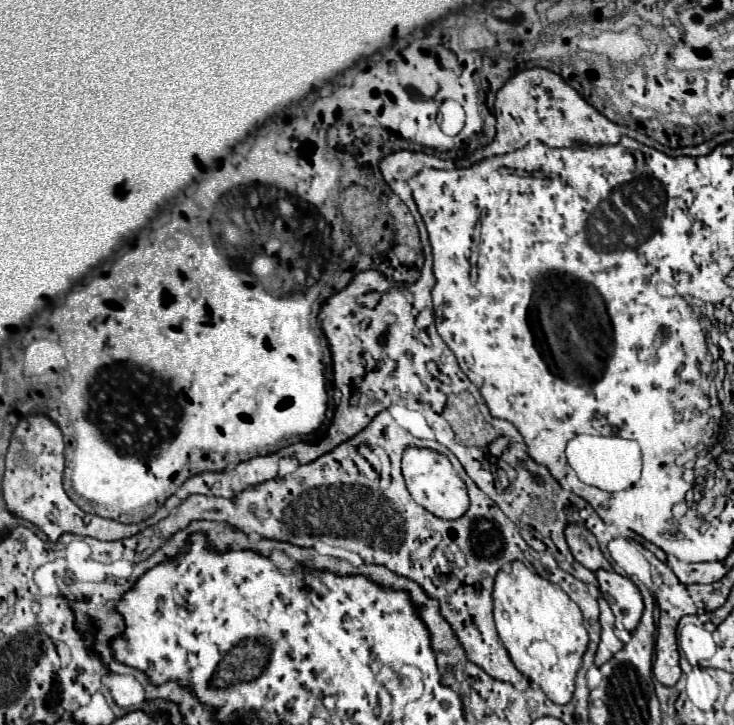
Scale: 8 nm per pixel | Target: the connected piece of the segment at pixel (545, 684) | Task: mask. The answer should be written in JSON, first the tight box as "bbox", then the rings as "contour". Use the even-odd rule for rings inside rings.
{"bbox":[492,562,588,704],"contour":[[[512,562],[510,572],[500,572],[496,576],[492,596],[496,630],[514,666],[526,678],[530,678],[530,682],[538,684],[554,704],[568,704],[572,700],[576,688],[574,680],[588,646],[588,632],[584,628],[584,618],[578,604],[572,602],[566,592],[526,568],[522,562]],[[536,640],[546,640],[556,648],[558,662],[554,666],[546,668],[544,664],[532,664],[528,648]]]}

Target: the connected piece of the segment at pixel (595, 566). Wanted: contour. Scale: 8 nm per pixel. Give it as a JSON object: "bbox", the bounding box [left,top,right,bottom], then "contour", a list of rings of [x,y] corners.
{"bbox":[566,524,612,572],"contour":[[[570,524],[566,528],[566,540],[568,540],[568,546],[570,546],[570,552],[572,556],[588,570],[596,572],[596,570],[612,570],[610,562],[604,558],[598,542],[596,542],[596,536],[582,528],[582,526],[576,526],[576,524]]]}

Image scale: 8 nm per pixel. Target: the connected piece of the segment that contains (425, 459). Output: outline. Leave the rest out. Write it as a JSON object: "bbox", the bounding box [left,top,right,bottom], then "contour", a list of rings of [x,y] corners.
{"bbox":[402,448,470,520],"contour":[[[408,448],[402,458],[402,472],[406,478],[406,488],[412,494],[414,502],[420,504],[430,514],[444,520],[458,520],[470,506],[466,484],[454,472],[450,460],[440,452],[428,448]]]}

